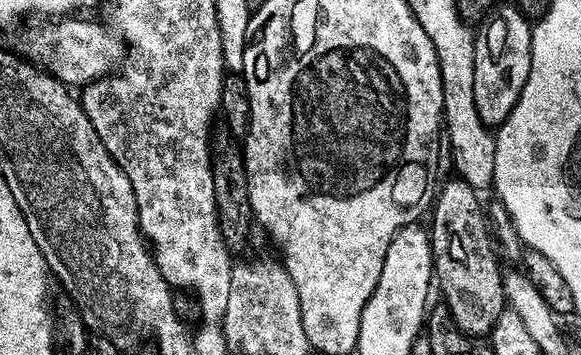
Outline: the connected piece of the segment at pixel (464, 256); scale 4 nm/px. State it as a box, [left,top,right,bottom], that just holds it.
[429,178,505,337]

